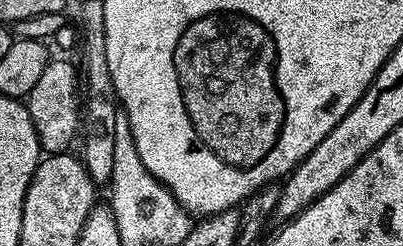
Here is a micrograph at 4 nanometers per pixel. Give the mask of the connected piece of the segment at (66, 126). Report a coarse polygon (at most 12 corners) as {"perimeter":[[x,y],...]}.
{"perimeter":[[49,59],[26,97],[45,153],[82,128],[82,76]]}

